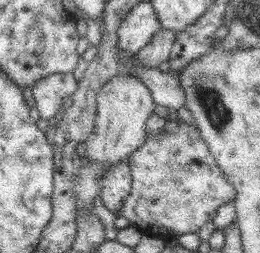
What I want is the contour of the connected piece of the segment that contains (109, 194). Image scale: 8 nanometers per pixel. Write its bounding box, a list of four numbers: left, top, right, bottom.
[99,159,131,215]

